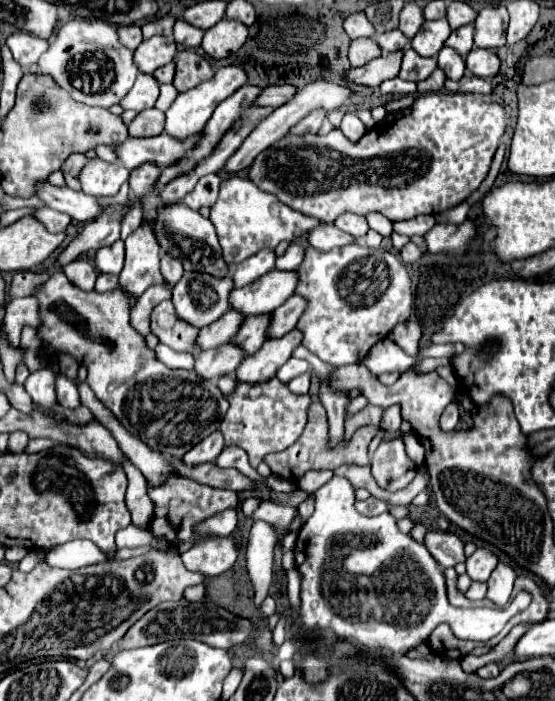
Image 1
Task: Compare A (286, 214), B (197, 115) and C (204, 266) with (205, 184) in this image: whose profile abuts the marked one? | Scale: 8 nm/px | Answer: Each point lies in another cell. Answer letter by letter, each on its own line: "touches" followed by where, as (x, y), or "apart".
A: touches (217, 194)
B: apart
C: touches (189, 208)

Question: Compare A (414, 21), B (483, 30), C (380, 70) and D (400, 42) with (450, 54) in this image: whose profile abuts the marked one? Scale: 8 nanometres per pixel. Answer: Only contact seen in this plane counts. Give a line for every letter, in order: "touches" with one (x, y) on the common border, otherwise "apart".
A: apart
B: apart
C: apart
D: apart

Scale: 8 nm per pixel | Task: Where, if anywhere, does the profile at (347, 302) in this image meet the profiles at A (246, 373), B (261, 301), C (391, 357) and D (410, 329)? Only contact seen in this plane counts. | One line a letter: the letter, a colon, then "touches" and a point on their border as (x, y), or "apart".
A: touches (299, 333)
B: touches (297, 281)
C: touches (373, 347)
D: touches (396, 325)

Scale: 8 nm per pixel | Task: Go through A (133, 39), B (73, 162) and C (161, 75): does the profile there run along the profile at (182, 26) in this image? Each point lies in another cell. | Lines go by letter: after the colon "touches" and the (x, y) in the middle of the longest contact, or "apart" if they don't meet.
A: apart
B: apart
C: apart

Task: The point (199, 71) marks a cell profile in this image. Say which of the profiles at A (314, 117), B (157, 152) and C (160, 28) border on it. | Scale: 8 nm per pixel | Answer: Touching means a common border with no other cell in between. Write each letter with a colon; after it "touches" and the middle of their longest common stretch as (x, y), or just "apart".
A: apart
B: apart
C: apart

